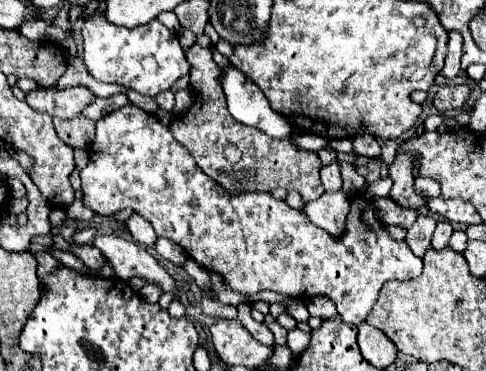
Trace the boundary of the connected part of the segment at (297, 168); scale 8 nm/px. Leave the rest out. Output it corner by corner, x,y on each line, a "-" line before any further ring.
194,44
188,48
186,56
192,64
190,86
196,100
188,112
174,116
170,132
192,154
198,168
230,194
270,192
274,188
284,188
296,190
304,202
312,202
322,196
322,162
318,154
296,150
290,138
276,140
258,128
238,124
238,120
234,120
226,110
226,98
220,86
220,68
212,60
212,50

